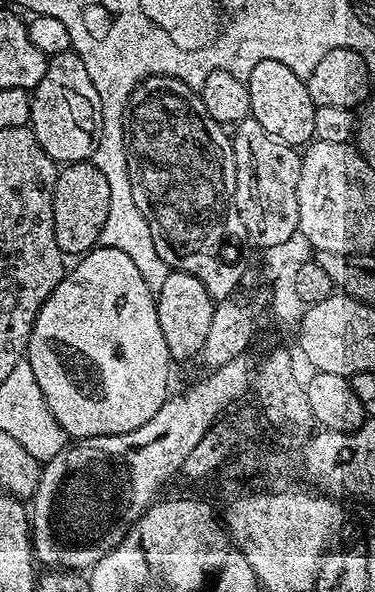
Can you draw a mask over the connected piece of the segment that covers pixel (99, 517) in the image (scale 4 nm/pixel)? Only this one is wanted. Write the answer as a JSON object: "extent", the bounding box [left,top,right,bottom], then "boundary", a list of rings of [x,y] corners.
{"extent":[29,355,255,572],"boundary":[[[243,355],[229,360],[183,392],[172,393],[164,399],[156,415],[140,428],[133,428],[133,432],[81,438],[63,450],[54,451],[48,457],[51,459],[42,463],[39,486],[29,502],[31,549],[36,563],[43,565],[44,562],[44,567],[72,572],[87,572],[92,566],[100,565],[135,521],[160,497],[159,489],[165,482],[180,473],[189,453],[225,414],[224,410],[250,391],[255,366],[249,359],[248,355]]]}

